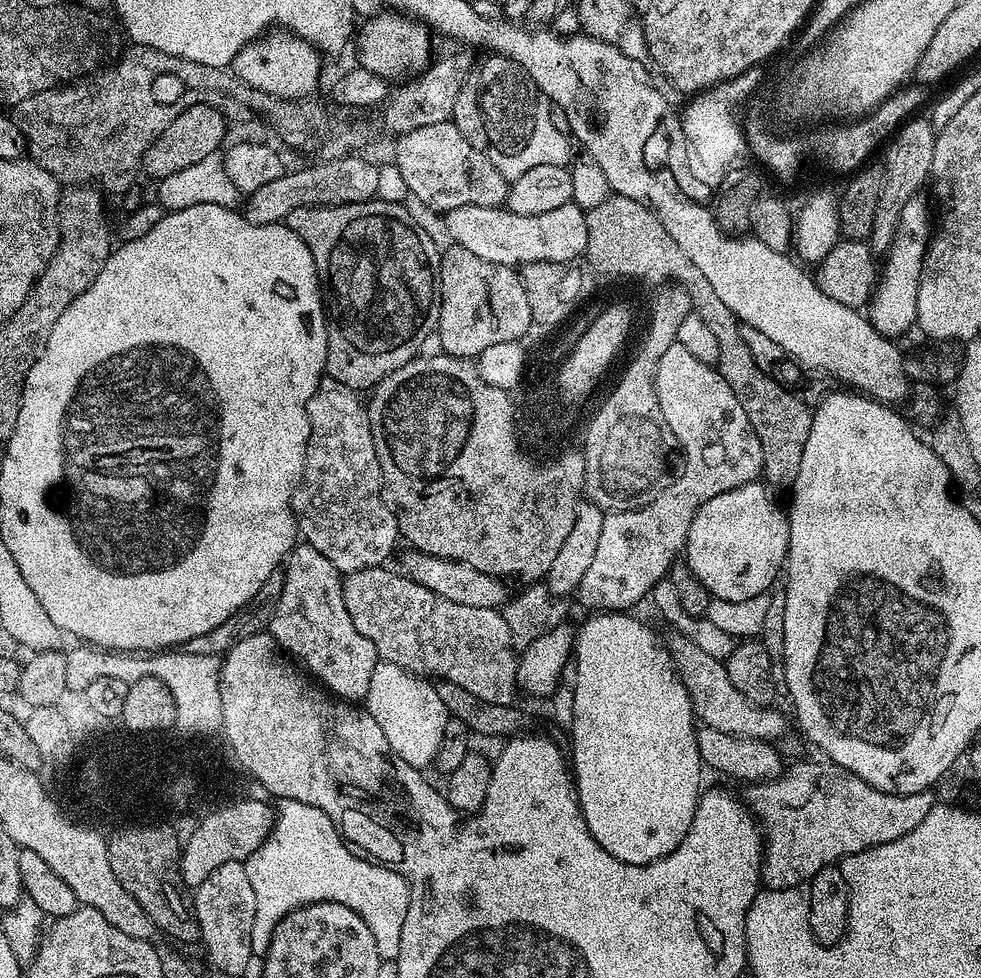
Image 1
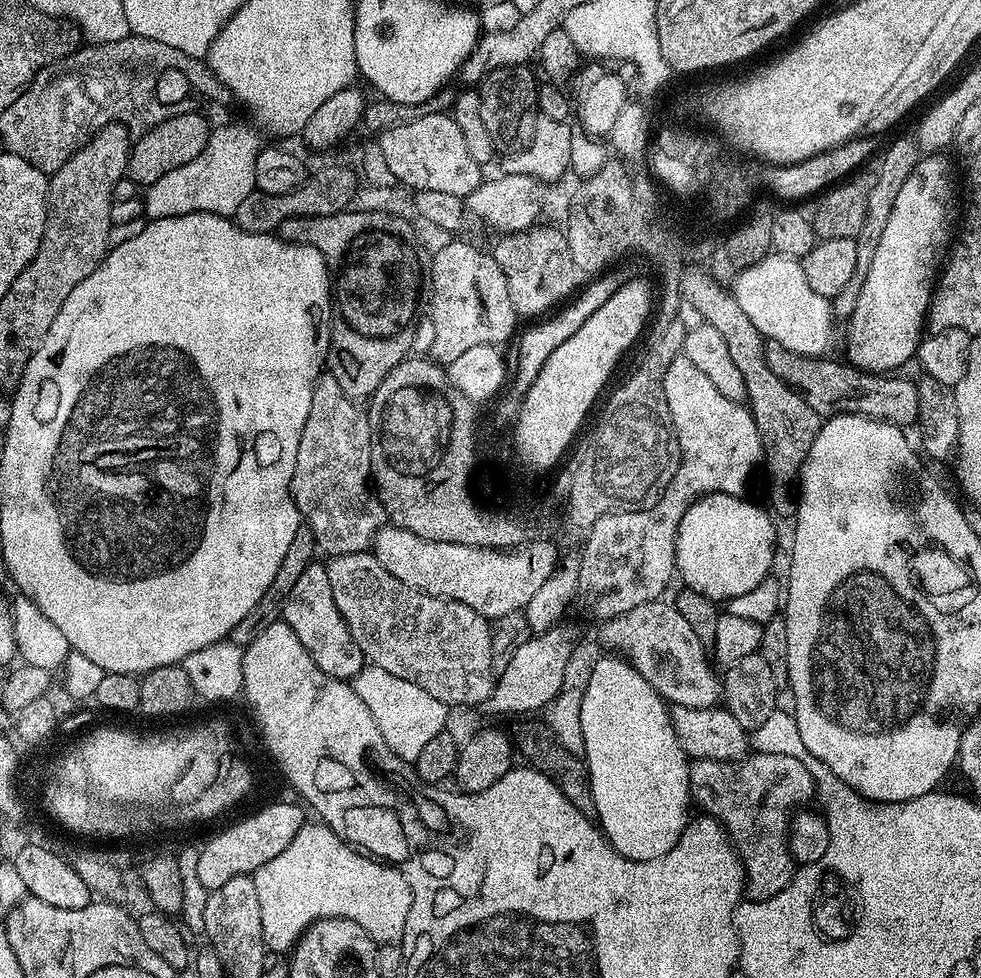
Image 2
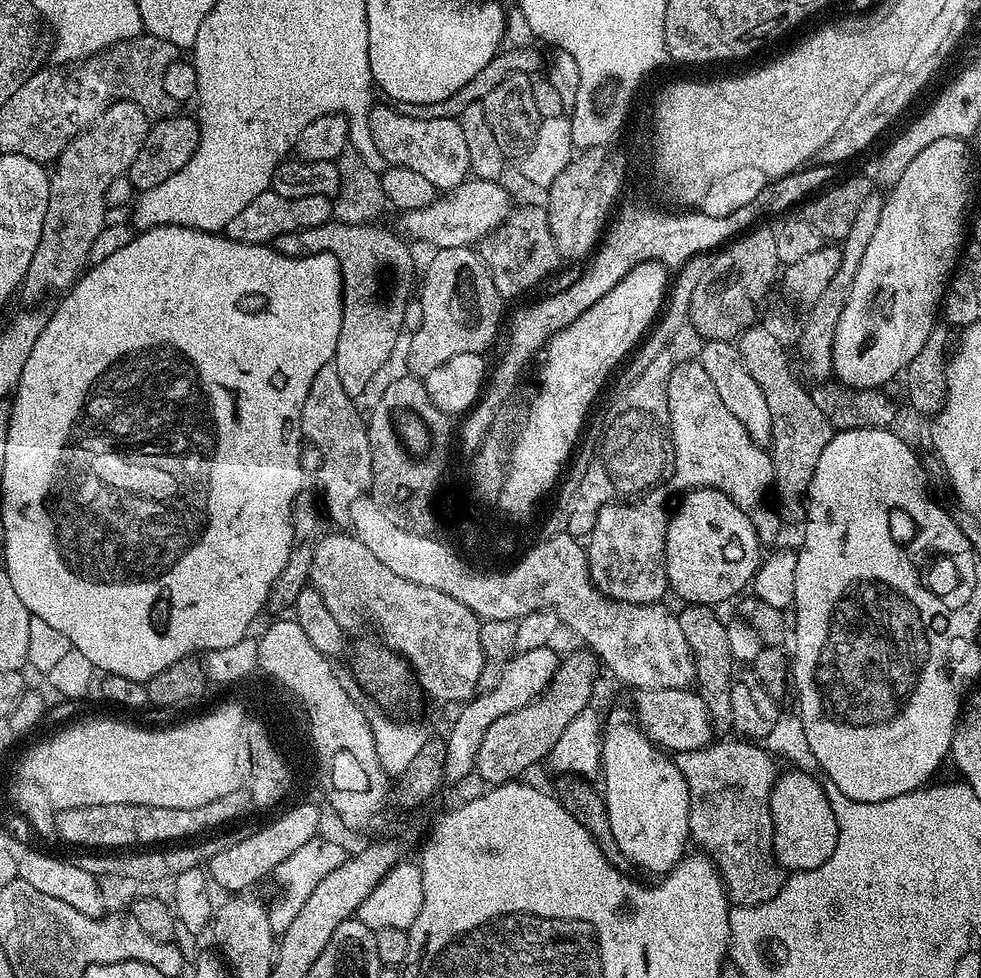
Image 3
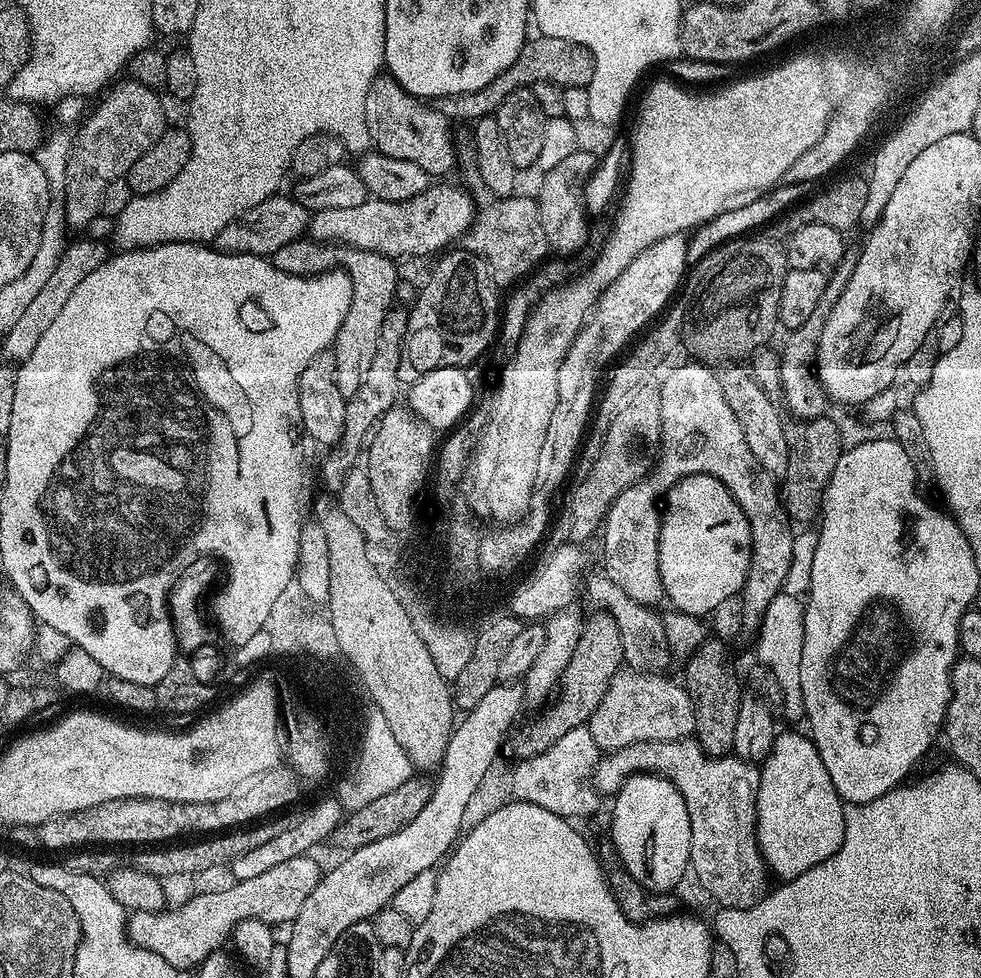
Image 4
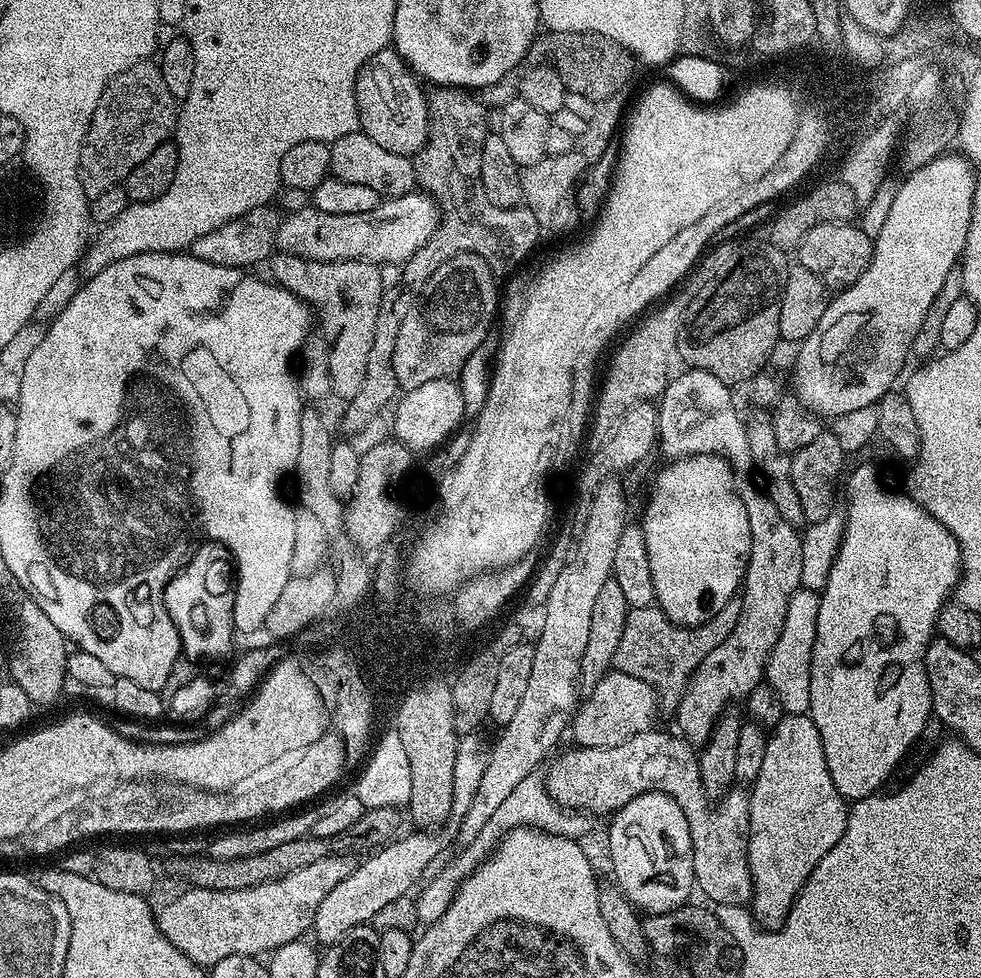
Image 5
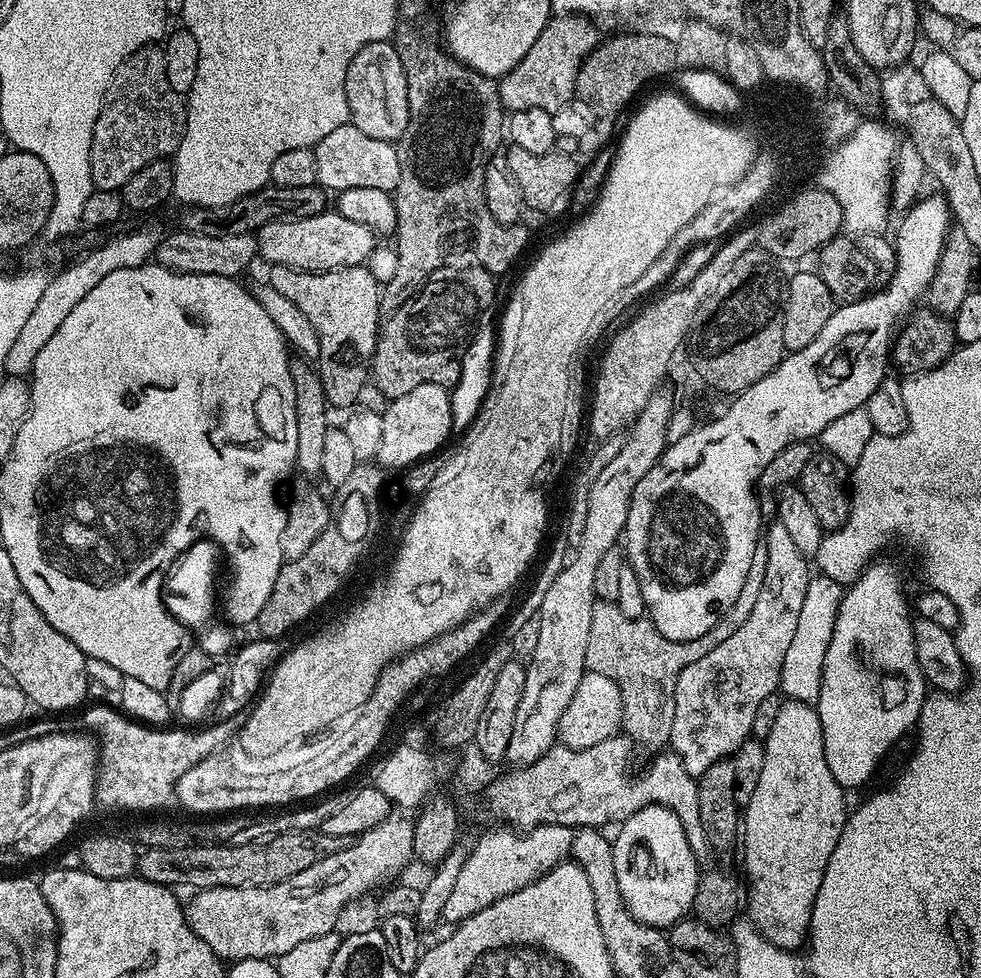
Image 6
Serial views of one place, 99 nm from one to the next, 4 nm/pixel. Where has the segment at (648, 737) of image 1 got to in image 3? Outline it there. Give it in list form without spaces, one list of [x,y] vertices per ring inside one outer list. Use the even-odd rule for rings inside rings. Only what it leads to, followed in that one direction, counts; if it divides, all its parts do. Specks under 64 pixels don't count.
[[[616,708],[609,714],[602,728],[604,751],[602,753],[602,777],[604,788],[602,795],[604,805],[610,818],[610,830],[614,830],[614,842],[618,842],[618,850],[625,861],[637,864],[648,872],[667,874],[670,869],[685,859],[684,847],[689,847],[688,835],[688,787],[686,778],[678,770],[675,759],[665,749],[649,740],[645,732],[641,732],[635,723],[630,722],[630,712],[624,708]]]

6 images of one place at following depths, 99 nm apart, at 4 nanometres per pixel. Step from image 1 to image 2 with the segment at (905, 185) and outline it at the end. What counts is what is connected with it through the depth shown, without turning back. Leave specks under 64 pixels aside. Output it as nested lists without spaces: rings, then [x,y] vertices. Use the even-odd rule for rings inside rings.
[[[915,139],[896,140],[884,152],[880,160],[880,168],[875,169],[876,181],[870,190],[870,199],[866,201],[866,222],[862,222],[862,230],[856,235],[856,257],[854,258],[854,274],[850,274],[846,286],[831,297],[832,315],[837,321],[847,321],[854,314],[854,306],[858,306],[858,294],[862,294],[862,286],[866,282],[866,274],[870,274],[870,262],[878,251],[878,241],[882,239],[882,230],[886,230],[886,222],[890,219],[890,210],[894,210],[894,201],[902,190],[906,178],[910,178],[910,170],[922,158],[922,153]]]

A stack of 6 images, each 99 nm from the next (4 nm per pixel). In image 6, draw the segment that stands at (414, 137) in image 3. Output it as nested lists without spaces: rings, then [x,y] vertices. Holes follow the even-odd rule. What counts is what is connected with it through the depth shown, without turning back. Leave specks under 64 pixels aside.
[[[383,40],[370,42],[354,54],[350,66],[346,70],[346,102],[350,106],[350,123],[358,126],[362,134],[370,134],[370,138],[399,141],[410,122],[410,106],[408,105],[408,91],[406,90],[406,70],[402,70],[402,58],[398,54],[395,43]]]

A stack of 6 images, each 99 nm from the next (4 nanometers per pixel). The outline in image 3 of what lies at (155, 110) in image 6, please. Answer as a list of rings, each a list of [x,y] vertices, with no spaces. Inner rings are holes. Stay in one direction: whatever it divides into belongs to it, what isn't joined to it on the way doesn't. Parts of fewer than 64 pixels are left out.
[[[118,101],[88,131],[78,133],[51,165],[50,202],[46,202],[46,218],[42,218],[42,238],[18,289],[19,299],[24,299],[25,305],[39,305],[47,292],[63,293],[89,267],[91,247],[110,215],[106,189],[114,178],[127,176],[134,158],[138,158],[138,150],[142,150],[142,142],[146,142],[149,127],[150,117],[134,102]]]

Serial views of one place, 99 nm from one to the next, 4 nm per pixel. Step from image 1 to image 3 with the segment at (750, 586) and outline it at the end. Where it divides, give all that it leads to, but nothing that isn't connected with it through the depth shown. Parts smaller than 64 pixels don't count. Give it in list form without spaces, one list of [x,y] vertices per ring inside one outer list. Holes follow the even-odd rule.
[[[694,488],[683,493],[680,505],[675,505],[668,521],[666,542],[666,574],[669,589],[681,596],[684,604],[707,604],[720,606],[731,596],[739,597],[744,587],[753,583],[753,576],[761,565],[760,536],[757,525],[725,492],[718,488]]]

